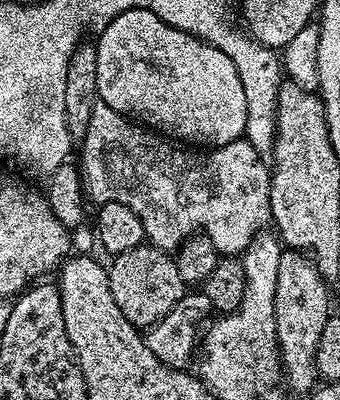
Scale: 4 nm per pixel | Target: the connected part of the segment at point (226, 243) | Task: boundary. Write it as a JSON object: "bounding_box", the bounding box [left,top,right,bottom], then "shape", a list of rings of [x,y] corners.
{"bounding_box":[78,102,271,258],"shape":[[[95,102],[87,129],[83,132],[83,149],[79,152],[78,167],[83,173],[86,195],[96,205],[105,202],[125,202],[129,210],[141,218],[145,226],[146,243],[162,252],[178,253],[180,243],[192,234],[202,234],[220,254],[235,258],[246,252],[255,237],[271,224],[269,190],[271,189],[271,168],[264,157],[246,138],[229,142],[220,148],[206,152],[180,146],[160,133],[117,114],[109,105]]]}

